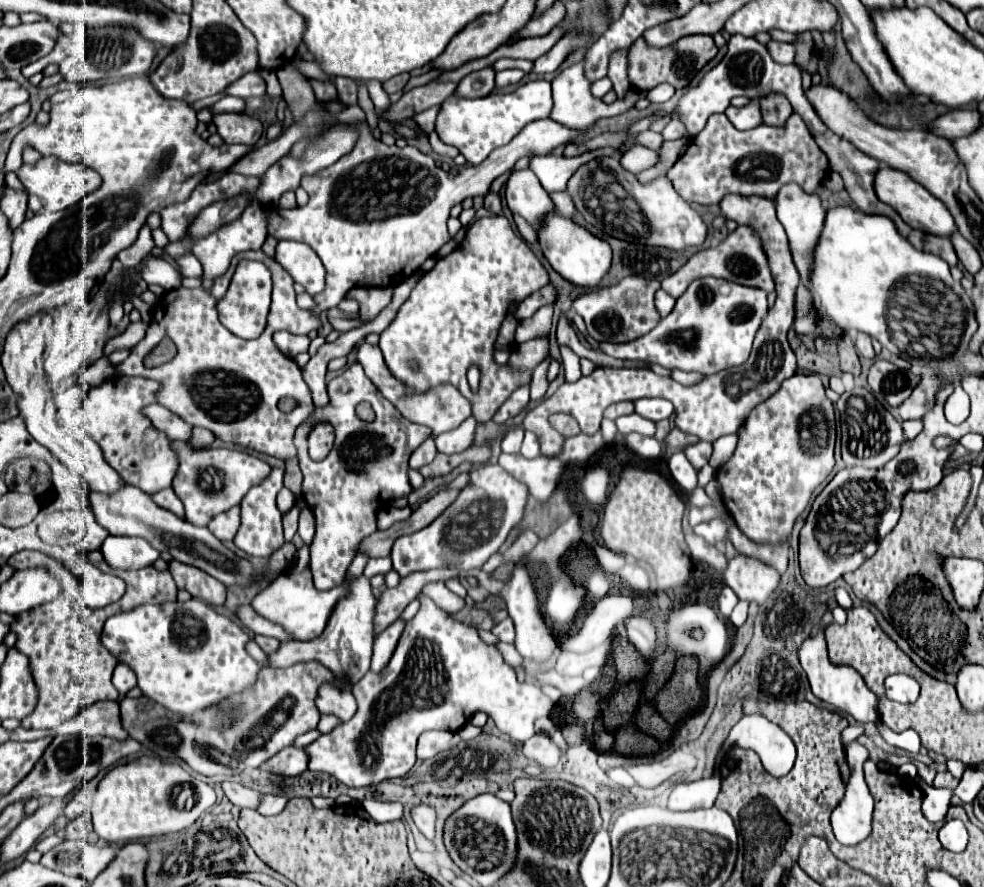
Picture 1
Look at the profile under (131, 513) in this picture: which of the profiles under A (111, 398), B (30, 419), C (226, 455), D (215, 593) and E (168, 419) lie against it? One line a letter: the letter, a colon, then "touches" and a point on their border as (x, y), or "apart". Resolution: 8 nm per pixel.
A: touches (138, 488)
B: touches (107, 492)
C: touches (194, 524)
D: touches (202, 570)
E: apart

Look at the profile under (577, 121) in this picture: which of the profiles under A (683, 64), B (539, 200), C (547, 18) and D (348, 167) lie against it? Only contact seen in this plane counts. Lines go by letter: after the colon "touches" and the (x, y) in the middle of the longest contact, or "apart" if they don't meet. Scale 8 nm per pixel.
A: touches (638, 90)
B: apart
C: apart
D: touches (564, 125)

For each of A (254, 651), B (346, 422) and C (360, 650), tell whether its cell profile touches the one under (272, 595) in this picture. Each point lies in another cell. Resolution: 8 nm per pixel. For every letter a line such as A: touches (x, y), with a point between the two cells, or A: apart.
A: apart
B: touches (319, 588)
C: touches (328, 617)

